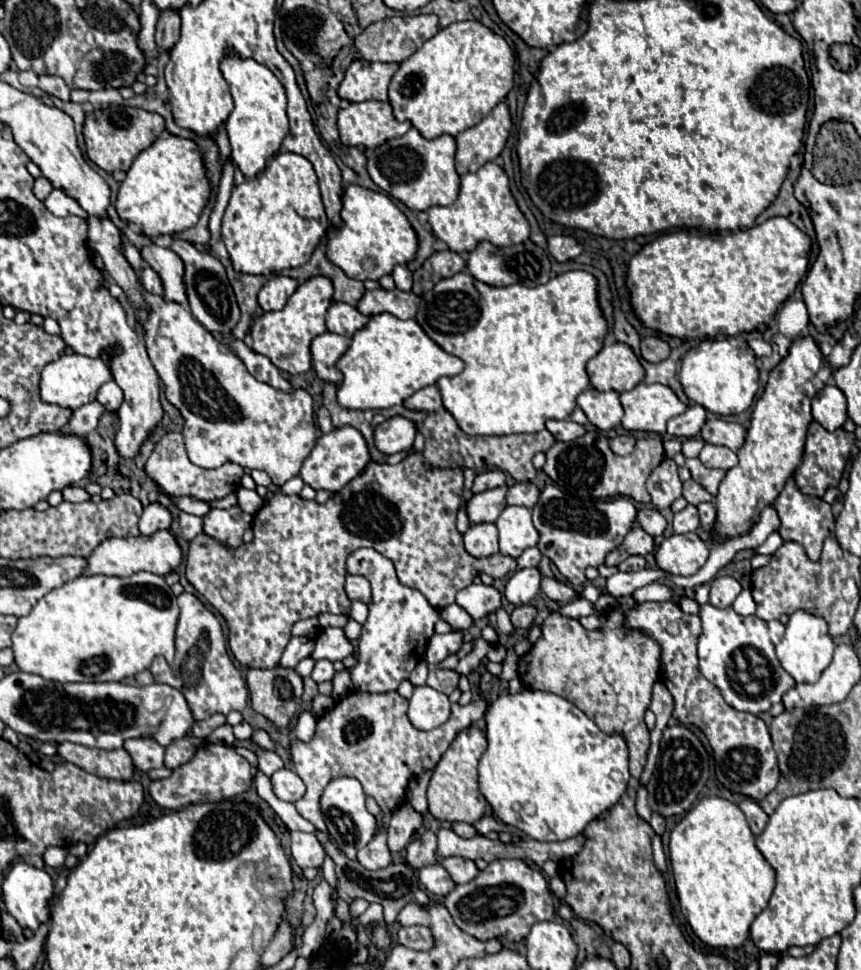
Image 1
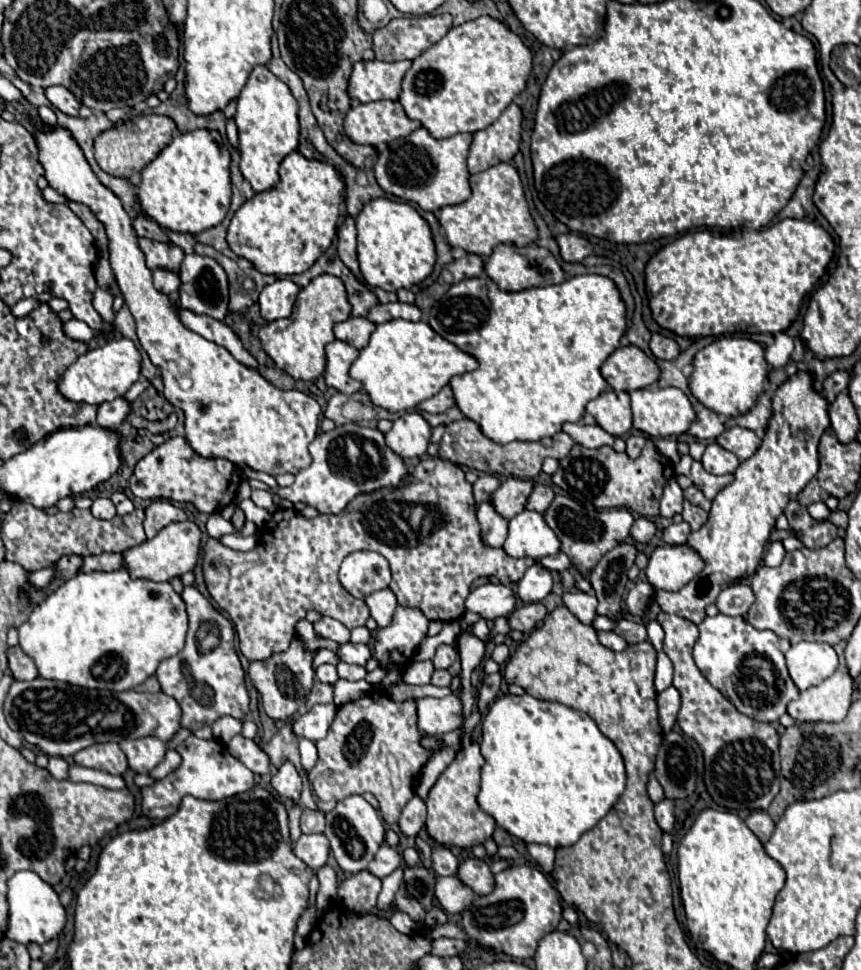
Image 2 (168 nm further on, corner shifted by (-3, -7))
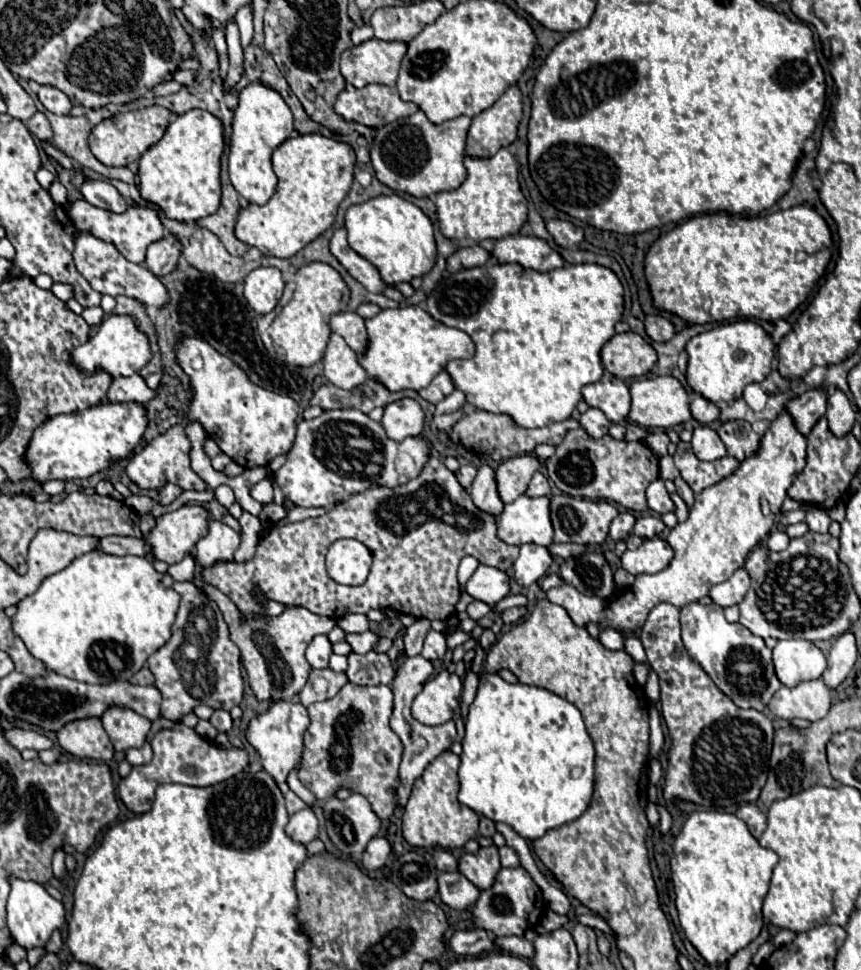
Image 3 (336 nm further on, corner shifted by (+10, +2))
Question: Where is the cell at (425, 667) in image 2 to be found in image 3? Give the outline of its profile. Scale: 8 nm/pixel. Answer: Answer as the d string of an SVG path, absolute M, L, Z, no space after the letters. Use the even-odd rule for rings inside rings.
M417 619L411 627L407 627L405 635L405 653L407 657L415 657L423 649L423 639L429 631L429 619Z

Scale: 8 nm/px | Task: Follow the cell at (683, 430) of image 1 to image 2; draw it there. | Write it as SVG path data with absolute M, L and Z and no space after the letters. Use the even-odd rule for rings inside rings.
M696 404L696 420L692 422L688 434L696 436L700 440L714 440L724 430L726 430L726 426L722 424L722 420L716 412L712 412L710 408L706 408L702 404Z

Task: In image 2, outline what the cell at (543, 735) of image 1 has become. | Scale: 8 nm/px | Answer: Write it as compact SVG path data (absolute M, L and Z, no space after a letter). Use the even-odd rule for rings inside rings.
M504 694L502 698L498 698L484 722L482 722L482 742L480 742L480 752L486 760L486 764L482 766L482 784L480 784L480 792L478 792L478 806L490 814L496 824L500 828L504 828L506 832L510 832L516 838L522 838L526 844L546 844L550 848L562 848L562 846L572 846L580 840L580 836L588 830L592 830L600 818L604 818L604 814L614 806L614 802L620 798L620 794L624 792L624 782L626 782L626 772L624 772L624 760L620 756L620 752L616 750L616 746L598 730L596 722L584 714L584 712L576 712L572 708L566 708L564 704L558 702L546 702L546 700L538 700L532 698L530 694L522 694L522 696L514 696L514 694Z

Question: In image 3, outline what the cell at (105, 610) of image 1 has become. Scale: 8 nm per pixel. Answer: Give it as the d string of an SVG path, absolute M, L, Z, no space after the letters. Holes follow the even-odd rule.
M89 551L81 557L77 557L69 567L65 567L63 571L59 573L53 573L49 575L41 587L25 597L19 605L17 605L17 613L11 617L11 623L13 623L13 633L17 637L21 637L21 641L25 643L27 651L43 661L43 665L59 675L65 675L65 677L71 677L71 679L77 679L77 681L85 681L85 683L113 683L113 681L129 681L147 661L147 657L157 651L161 645L165 645L171 637L171 625L175 621L175 615L177 615L177 609L179 609L179 595L173 591L173 579L169 573L157 573L153 569L153 563L147 559L147 557L131 557L131 555L125 555L125 557L115 557L115 555L105 555L101 551Z

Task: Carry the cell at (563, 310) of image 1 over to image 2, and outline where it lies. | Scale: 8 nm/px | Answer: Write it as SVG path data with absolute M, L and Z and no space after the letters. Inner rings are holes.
M486 274L484 276L478 276L478 278L468 278L468 280L462 280L458 284L454 284L440 302L436 302L430 312L428 312L428 324L432 326L432 330L436 330L442 338L450 340L452 344L456 344L460 350L472 354L480 366L472 372L466 372L466 374L460 374L460 376L454 376L450 380L450 386L454 390L454 398L456 398L456 406L462 410L462 414L470 420L474 420L476 424L480 424L480 428L484 430L484 434L488 438L492 438L494 442L500 442L500 444L508 444L508 442L514 442L514 440L540 440L540 438L546 438L546 436L552 436L556 432L562 430L562 424L564 422L580 422L584 412L586 412L586 404L600 396L606 388L608 388L608 382L602 378L600 374L600 366L604 364L604 360L620 346L620 338L624 336L626 332L626 306L620 298L620 292L616 288L616 284L608 278L608 276L600 276L600 274L584 274L584 276L574 276L574 278L568 278L566 282L558 284L558 286L536 286L536 288L526 288L526 290L520 290L520 292L504 292L500 290Z

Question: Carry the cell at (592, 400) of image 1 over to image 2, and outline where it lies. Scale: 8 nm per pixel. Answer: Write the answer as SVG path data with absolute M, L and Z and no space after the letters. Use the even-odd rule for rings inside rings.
M606 390L598 398L590 400L586 410L612 436L622 436L632 428L632 410L628 392Z

